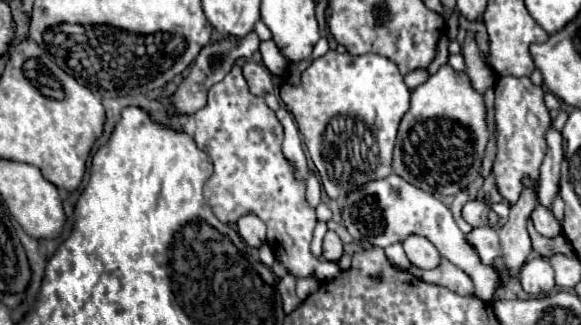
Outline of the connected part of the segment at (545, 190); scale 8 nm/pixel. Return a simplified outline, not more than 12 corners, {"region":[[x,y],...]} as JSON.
{"region":[[547,131],[539,169],[539,203],[547,209],[559,193],[563,139]]}

